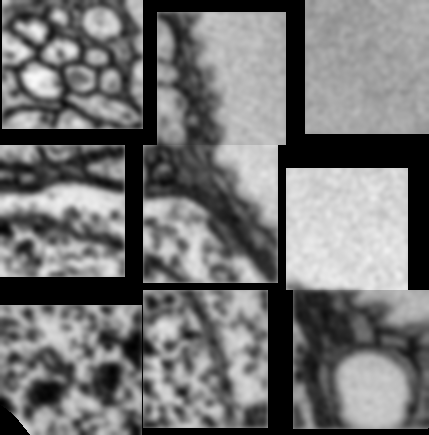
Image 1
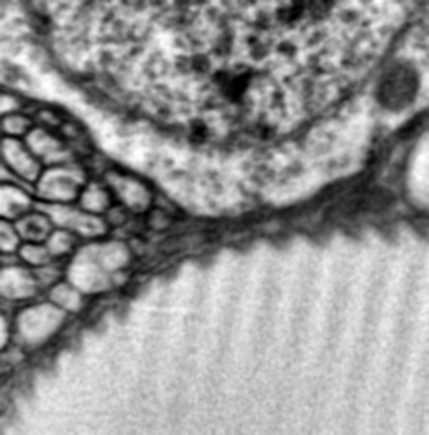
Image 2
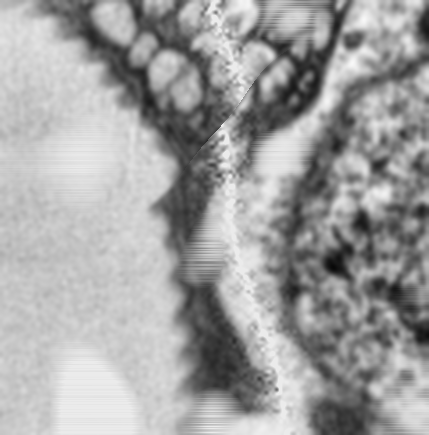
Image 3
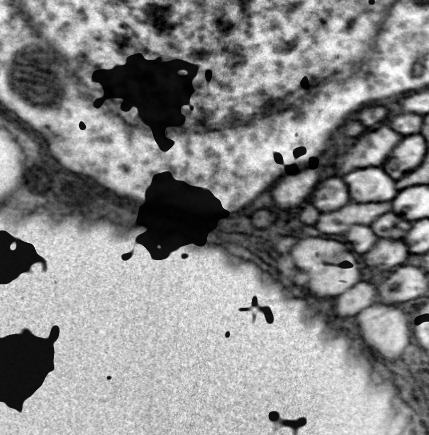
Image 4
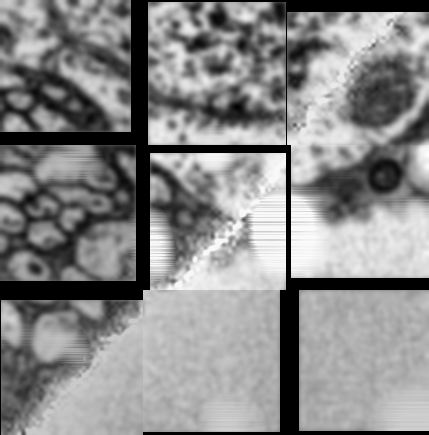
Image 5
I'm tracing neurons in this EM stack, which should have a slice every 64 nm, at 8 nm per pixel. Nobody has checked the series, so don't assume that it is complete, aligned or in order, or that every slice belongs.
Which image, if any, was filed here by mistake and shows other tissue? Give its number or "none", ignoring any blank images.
none

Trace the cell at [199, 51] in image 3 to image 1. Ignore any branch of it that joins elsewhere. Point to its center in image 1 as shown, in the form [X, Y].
[111, 80]

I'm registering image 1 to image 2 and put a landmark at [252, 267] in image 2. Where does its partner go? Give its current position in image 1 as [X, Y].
[267, 196]

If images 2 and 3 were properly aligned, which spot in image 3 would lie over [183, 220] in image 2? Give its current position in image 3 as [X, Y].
[198, 187]

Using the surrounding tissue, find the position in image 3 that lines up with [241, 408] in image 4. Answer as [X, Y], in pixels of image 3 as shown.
[32, 166]

